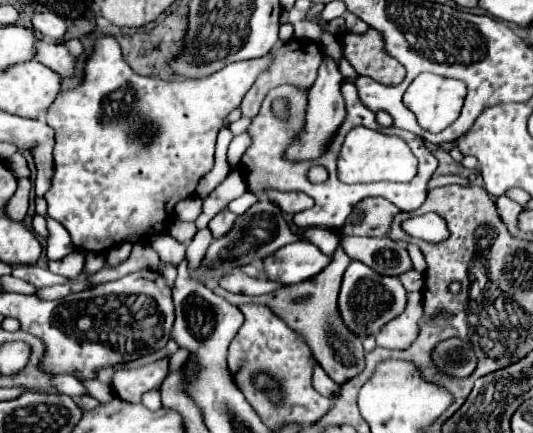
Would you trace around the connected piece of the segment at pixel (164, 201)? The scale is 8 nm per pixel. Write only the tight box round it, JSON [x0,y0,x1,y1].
[46,37,274,253]

